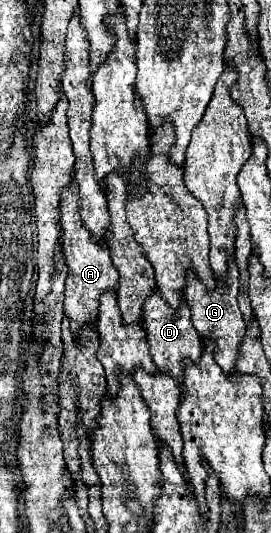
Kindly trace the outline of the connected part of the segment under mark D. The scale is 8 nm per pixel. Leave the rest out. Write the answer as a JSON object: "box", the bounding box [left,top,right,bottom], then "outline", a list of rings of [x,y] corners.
{"box":[143,290,201,386],"outline":[[[155,290],[151,292],[151,296],[147,298],[147,302],[143,304],[143,326],[147,330],[147,340],[151,346],[151,356],[153,362],[157,364],[157,370],[163,374],[171,374],[179,386],[183,386],[181,376],[183,376],[183,360],[185,358],[193,358],[199,360],[201,354],[201,336],[197,334],[193,322],[191,322],[191,310],[187,306],[187,302],[179,304],[179,308],[171,308],[163,298],[161,292]]]}

